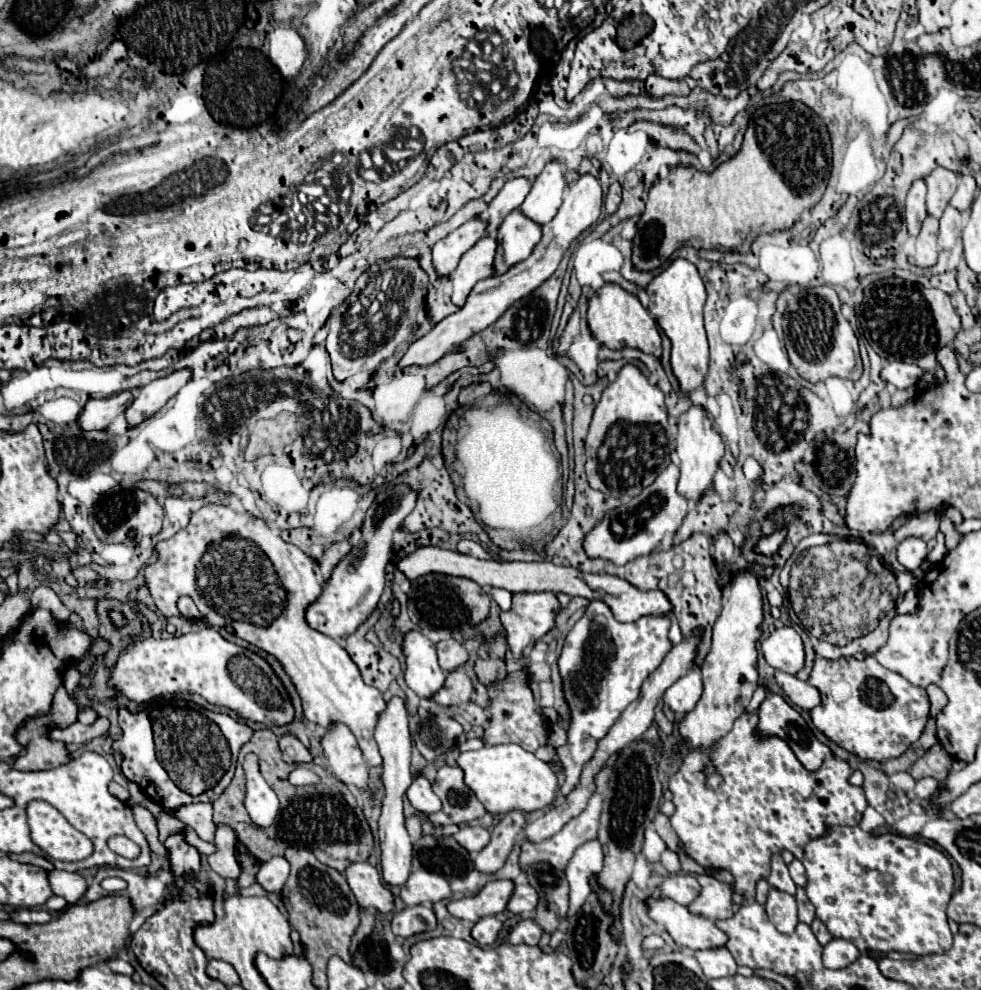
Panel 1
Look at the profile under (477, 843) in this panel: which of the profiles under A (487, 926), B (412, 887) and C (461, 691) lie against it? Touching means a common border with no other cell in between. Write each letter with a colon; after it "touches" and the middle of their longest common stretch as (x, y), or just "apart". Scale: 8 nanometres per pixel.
A: apart
B: apart
C: apart

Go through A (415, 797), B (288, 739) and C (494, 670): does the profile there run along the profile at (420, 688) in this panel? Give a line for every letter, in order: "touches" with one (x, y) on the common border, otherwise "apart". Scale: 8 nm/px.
A: apart
B: apart
C: apart

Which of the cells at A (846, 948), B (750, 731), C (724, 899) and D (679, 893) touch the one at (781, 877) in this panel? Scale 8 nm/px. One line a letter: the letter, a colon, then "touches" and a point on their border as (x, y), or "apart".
A: apart
B: touches (770, 862)
C: apart
D: apart

